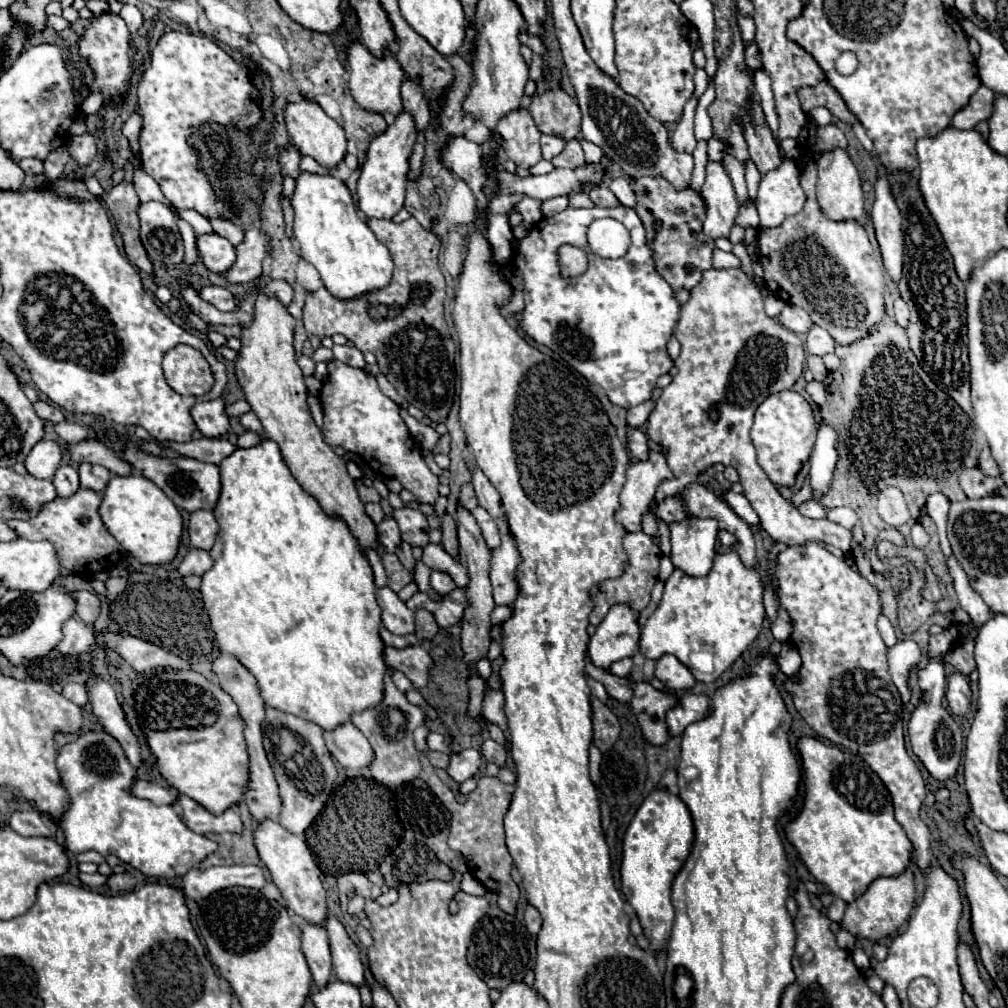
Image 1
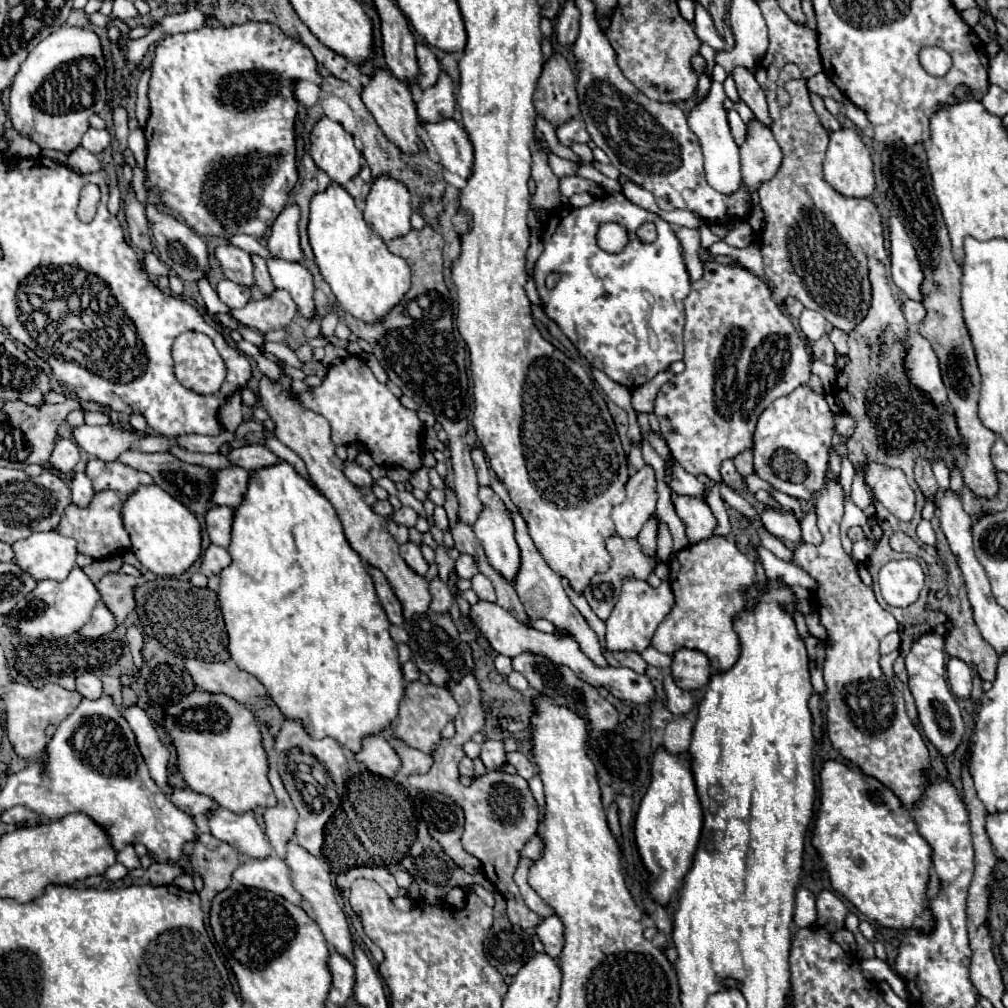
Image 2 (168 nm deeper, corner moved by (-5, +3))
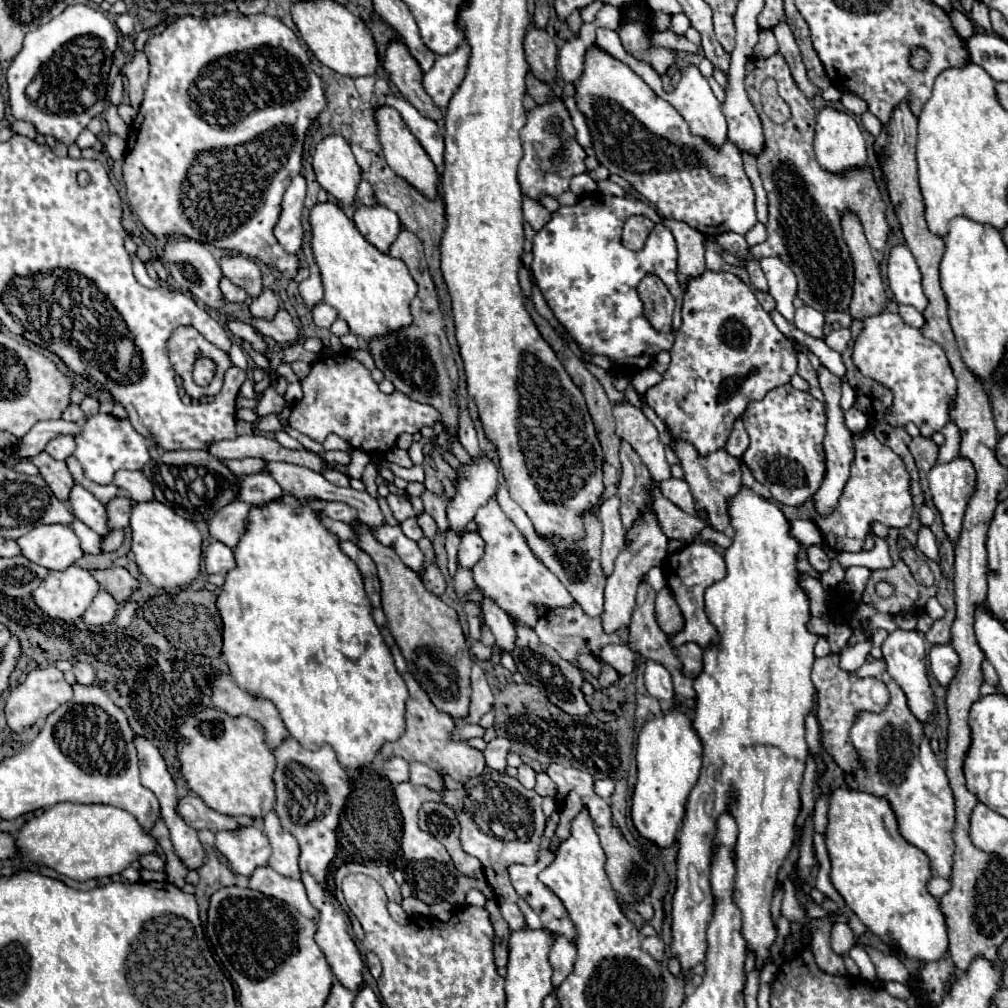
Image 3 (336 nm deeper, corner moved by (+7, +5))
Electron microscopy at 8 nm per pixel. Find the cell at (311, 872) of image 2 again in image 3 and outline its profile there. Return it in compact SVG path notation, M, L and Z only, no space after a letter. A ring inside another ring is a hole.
M302 871L300 875L302 875L302 883L304 883L304 887L306 887L306 895L308 895L310 903L318 909L318 919L316 919L316 927L318 927L318 929L316 929L316 937L314 937L314 939L316 939L316 943L320 945L322 953L326 955L326 961L328 961L330 969L334 971L336 979L338 979L340 983L344 983L344 987L348 987L350 991L358 991L358 989L360 989L360 983L364 983L364 979L362 979L364 961L362 961L360 953L358 953L356 943L354 943L352 937L348 935L348 927L346 927L348 917L346 917L338 907L334 907L332 899L326 899L324 887L322 887L320 883L316 883L316 881L312 879L312 875L308 875L306 871Z

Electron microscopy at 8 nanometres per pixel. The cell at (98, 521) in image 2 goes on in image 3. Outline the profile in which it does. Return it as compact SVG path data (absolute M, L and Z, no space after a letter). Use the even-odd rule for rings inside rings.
M116 497L116 499L110 499L106 503L106 515L108 515L108 521L106 521L106 527L108 531L116 531L116 529L126 529L128 527L128 511L132 507L132 501L130 499L122 499L122 497Z

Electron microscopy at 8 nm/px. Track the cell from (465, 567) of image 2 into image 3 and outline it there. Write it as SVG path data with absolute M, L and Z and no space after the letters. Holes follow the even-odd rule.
M464 533L458 549L458 565L464 569L472 569L482 555L484 555L484 541L480 539L480 535Z

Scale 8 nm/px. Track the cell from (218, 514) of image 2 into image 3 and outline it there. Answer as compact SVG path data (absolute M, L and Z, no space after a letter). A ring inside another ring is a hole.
M232 501L226 507L222 507L210 521L208 531L216 541L222 541L228 547L236 547L240 539L240 531L244 529L244 521L248 515L248 509L252 505L242 501Z

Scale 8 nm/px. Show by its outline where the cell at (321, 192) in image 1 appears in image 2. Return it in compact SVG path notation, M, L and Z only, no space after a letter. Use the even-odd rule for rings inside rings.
M332 183L328 187L328 191L316 193L312 197L308 235L310 235L310 245L314 249L314 255L316 255L316 265L322 273L324 281L330 285L338 305L346 313L354 315L356 319L368 321L370 325L384 321L384 317L388 315L388 309L394 309L404 299L404 293L410 289L410 267L408 267L408 263L402 257L388 251L386 243L366 225L362 211L356 207L354 199L348 195L348 191L342 185Z

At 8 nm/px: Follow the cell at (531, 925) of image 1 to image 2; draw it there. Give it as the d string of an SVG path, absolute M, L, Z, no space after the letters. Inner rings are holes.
M546 917L538 927L536 933L540 935L540 941L550 957L556 961L560 959L560 953L564 949L564 925L558 917Z

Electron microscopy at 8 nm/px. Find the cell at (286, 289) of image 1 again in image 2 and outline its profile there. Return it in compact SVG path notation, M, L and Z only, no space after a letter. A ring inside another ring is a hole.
M278 289L274 291L274 295L264 297L260 301L250 301L246 307L242 309L234 309L234 317L246 325L246 327L254 327L260 333L268 333L274 329L284 329L292 323L294 315L296 315L298 307L292 301L292 297Z

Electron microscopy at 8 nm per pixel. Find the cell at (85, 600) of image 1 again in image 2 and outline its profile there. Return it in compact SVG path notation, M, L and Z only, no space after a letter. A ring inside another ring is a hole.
M106 573L96 587L102 593L104 605L116 615L118 625L124 623L130 609L134 609L134 589L138 587L138 579L126 573ZM130 593L132 593L132 605L130 605Z

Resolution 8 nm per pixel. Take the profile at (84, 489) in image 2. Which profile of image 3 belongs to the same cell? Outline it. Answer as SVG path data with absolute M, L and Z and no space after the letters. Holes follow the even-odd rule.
M74 483L74 487L70 489L70 497L68 497L68 505L72 509L72 513L86 523L90 529L94 529L98 535L106 535L106 511L104 505L90 493L86 491L82 485Z

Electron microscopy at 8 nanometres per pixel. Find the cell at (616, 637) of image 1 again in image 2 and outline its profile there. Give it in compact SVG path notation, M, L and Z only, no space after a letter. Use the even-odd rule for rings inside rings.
M626 577L622 585L620 599L606 621L606 647L610 651L644 651L656 627L664 621L664 617L670 613L674 605L674 596L669 582L662 582L658 589L650 587L646 581L640 581L636 577Z

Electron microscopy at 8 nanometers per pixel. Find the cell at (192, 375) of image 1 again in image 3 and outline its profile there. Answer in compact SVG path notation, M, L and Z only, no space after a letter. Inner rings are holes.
M178 327L172 333L172 337L168 339L168 357L170 357L170 363L176 371L176 375L182 377L182 387L194 399L200 399L206 395L208 397L216 395L216 391L220 391L220 387L222 387L224 371L232 365L228 353L220 351L210 341L206 341L194 327ZM200 355L206 355L208 359L214 359L214 363L216 363L216 379L212 379L210 385L206 385L206 387L196 385L192 379L194 363Z

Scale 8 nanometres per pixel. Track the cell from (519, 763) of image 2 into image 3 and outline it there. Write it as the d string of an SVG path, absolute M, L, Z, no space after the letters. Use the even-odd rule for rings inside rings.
M520 765L516 779L518 779L526 789L532 789L532 787L534 787L534 769L528 767L528 765Z

